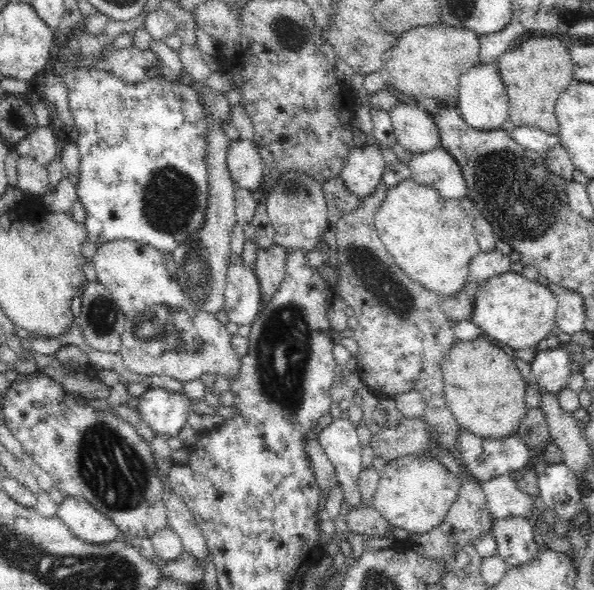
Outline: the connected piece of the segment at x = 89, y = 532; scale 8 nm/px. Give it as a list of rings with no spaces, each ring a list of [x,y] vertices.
[[[64,496],[57,505],[57,516],[76,538],[90,544],[106,544],[121,538],[120,529],[82,497]]]

